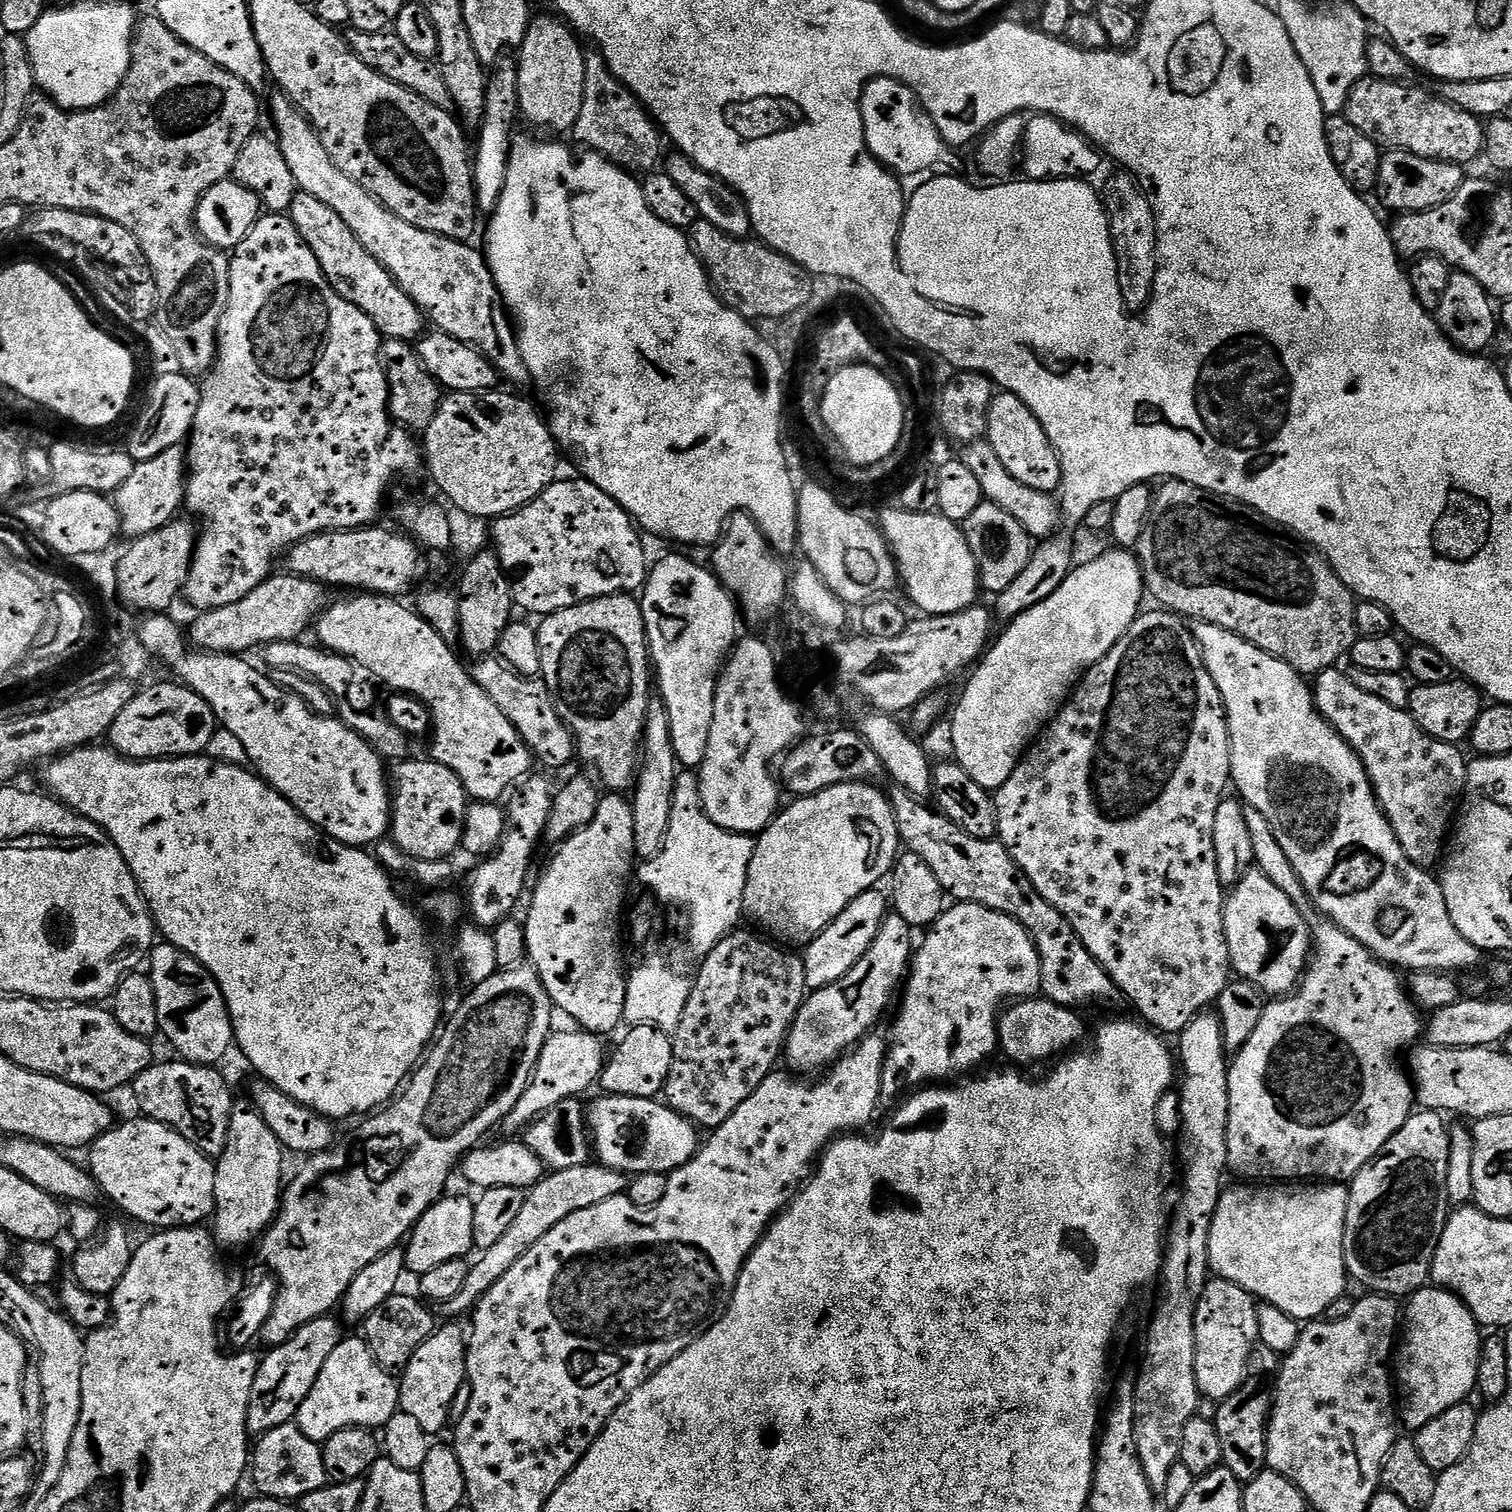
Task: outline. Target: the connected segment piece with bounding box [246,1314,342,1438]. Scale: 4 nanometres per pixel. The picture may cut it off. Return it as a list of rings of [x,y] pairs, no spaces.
[[[329,1314],[314,1318],[314,1322],[306,1322],[306,1326],[298,1329],[289,1340],[269,1347],[268,1353],[263,1353],[254,1386],[250,1386],[250,1406],[246,1410],[248,1431],[253,1437],[259,1438],[270,1430],[278,1430],[278,1426],[295,1421],[302,1402],[306,1402],[306,1394],[314,1390],[322,1366],[326,1366],[326,1358],[330,1358],[340,1345],[342,1324],[334,1317]]]

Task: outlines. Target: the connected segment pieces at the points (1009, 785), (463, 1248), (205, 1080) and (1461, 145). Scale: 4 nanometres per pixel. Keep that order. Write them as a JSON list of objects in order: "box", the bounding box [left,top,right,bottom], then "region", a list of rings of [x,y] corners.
[{"box":[994,610,1234,1034],"region":[[[1156,610],[1160,612],[1148,612],[1137,616],[1132,623],[1128,632],[1123,636],[1118,643],[1111,648],[1104,657],[1097,662],[1093,668],[1088,669],[1083,673],[1082,679],[1076,685],[1069,701],[1061,708],[1060,713],[1052,719],[1052,723],[1040,733],[1038,739],[1025,751],[1021,761],[1016,765],[1016,768],[1010,774],[1010,778],[1006,778],[1006,782],[1002,787],[995,789],[994,799],[996,804],[996,828],[998,831],[998,839],[1000,843],[1006,846],[1006,850],[1014,858],[1014,862],[1018,862],[1020,869],[1030,878],[1030,882],[1038,890],[1038,894],[1042,894],[1042,898],[1046,898],[1046,902],[1050,902],[1050,906],[1057,908],[1063,916],[1070,922],[1070,926],[1074,926],[1074,930],[1078,934],[1078,938],[1082,938],[1082,946],[1086,946],[1086,950],[1090,950],[1090,954],[1094,959],[1101,964],[1108,972],[1108,977],[1116,983],[1117,989],[1125,996],[1134,1007],[1137,1008],[1139,1019],[1143,1023],[1151,1026],[1155,1031],[1161,1034],[1179,1034],[1179,1032],[1190,1023],[1195,1016],[1209,1011],[1219,1000],[1222,990],[1226,990],[1226,986],[1233,979],[1234,973],[1232,963],[1230,962],[1230,950],[1226,942],[1226,934],[1224,933],[1224,901],[1226,899],[1226,886],[1218,878],[1218,858],[1214,854],[1214,814],[1218,814],[1218,806],[1220,801],[1225,799],[1227,788],[1230,788],[1232,779],[1232,755],[1230,754],[1230,734],[1228,733],[1228,715],[1224,709],[1224,699],[1218,690],[1218,686],[1214,686],[1214,678],[1210,678],[1210,670],[1206,670],[1206,662],[1202,658],[1202,650],[1200,643],[1194,638],[1189,621],[1185,617],[1167,610]]]},{"box":[403,1196,474,1277],"region":[[[448,1196],[431,1204],[422,1218],[412,1227],[403,1245],[404,1266],[413,1277],[435,1270],[442,1262],[463,1260],[474,1248],[474,1203],[464,1196]]]},{"box":[131,1063,234,1158],"region":[[[153,1063],[132,1081],[131,1091],[136,1091],[136,1104],[143,1115],[170,1127],[186,1138],[198,1151],[209,1158],[219,1158],[226,1150],[226,1138],[230,1130],[230,1114],[234,1095],[228,1089],[224,1076],[212,1066],[203,1064]]]},{"box":[1342,75,1486,166],"region":[[[1367,75],[1350,90],[1342,113],[1346,119],[1366,134],[1381,149],[1418,154],[1418,158],[1441,160],[1468,166],[1486,148],[1486,128],[1481,117],[1466,114],[1450,102],[1446,102],[1435,91],[1427,92],[1413,82],[1379,80]]]}]

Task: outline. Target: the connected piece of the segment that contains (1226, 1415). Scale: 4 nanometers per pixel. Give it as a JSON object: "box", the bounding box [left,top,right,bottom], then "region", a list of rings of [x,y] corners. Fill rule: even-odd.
{"box":[1215,1378,1272,1482],"region":[[[1252,1378],[1245,1379],[1239,1392],[1230,1398],[1219,1401],[1220,1409],[1215,1418],[1218,1438],[1222,1438],[1223,1467],[1229,1468],[1241,1482],[1253,1480],[1256,1475],[1265,1471],[1268,1463],[1268,1417],[1272,1415],[1272,1396],[1256,1396],[1256,1384]]]}

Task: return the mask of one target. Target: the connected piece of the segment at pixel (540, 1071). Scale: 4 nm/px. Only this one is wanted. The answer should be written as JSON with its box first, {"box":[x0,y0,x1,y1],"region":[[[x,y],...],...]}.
{"box":[502,1031,606,1138],"region":[[[553,1031],[548,1037],[546,1046],[542,1046],[542,1054],[538,1058],[538,1066],[522,1094],[518,1098],[518,1106],[510,1110],[510,1114],[502,1125],[505,1137],[516,1138],[525,1130],[531,1128],[532,1123],[542,1114],[546,1114],[554,1106],[558,1106],[563,1100],[575,1100],[583,1097],[583,1092],[588,1087],[595,1085],[600,1079],[600,1072],[606,1063],[606,1048],[599,1035],[595,1032]]]}

